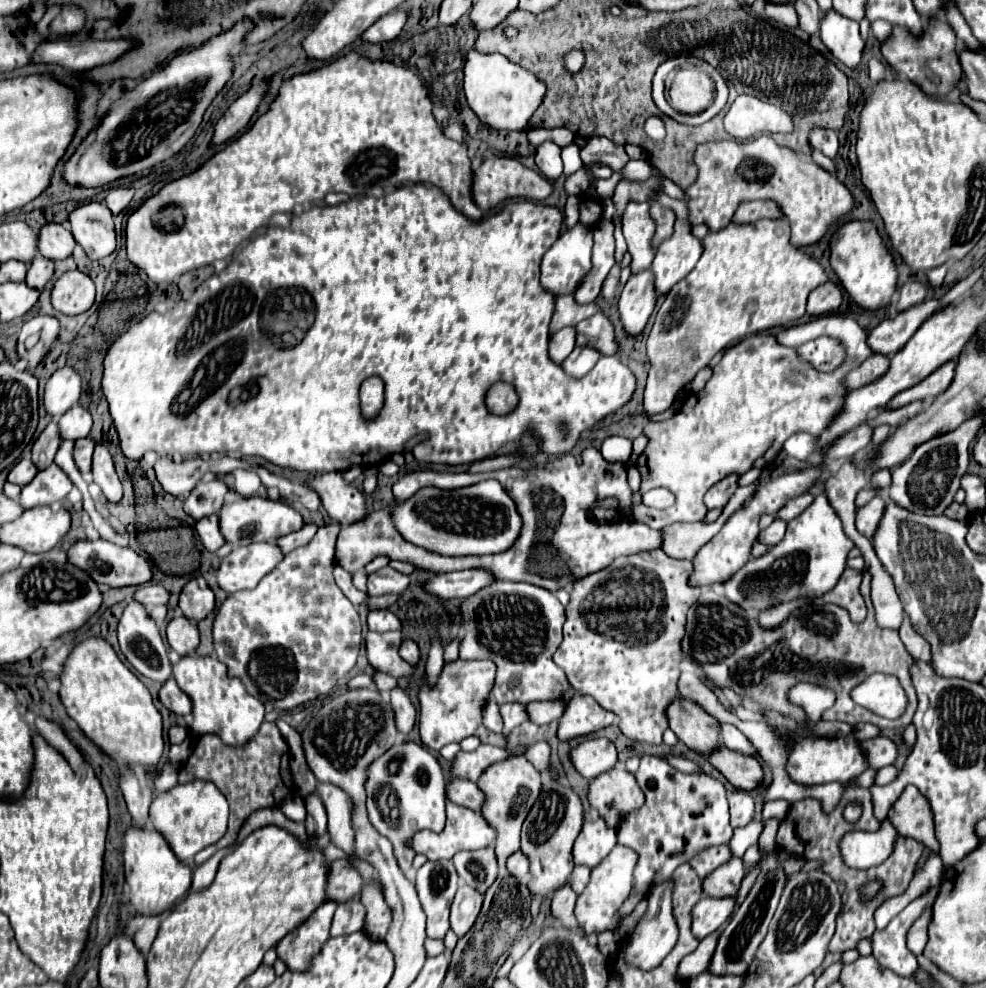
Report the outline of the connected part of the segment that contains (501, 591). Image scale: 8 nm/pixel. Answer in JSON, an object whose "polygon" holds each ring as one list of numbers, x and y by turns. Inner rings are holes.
{"polygon":[[497,580,473,598,463,600,461,610,465,636,459,646,459,656,463,658,463,650,467,650,469,660,489,658,497,664,493,686,497,704,503,704,505,698,525,704,531,700,561,700,569,694,571,686,565,672,551,658,561,644,561,626,565,622,563,604,553,592,533,584]]}

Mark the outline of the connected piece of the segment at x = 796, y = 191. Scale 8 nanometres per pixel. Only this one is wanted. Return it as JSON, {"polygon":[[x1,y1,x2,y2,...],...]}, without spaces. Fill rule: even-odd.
{"polygon":[[769,134,751,142,705,142,695,150,697,180,685,188,689,196,689,224,705,224,711,232,723,230,737,206,749,200,775,200,791,224,791,242,809,246,833,226,837,218,853,208,853,196,845,184,813,160,775,144]]}

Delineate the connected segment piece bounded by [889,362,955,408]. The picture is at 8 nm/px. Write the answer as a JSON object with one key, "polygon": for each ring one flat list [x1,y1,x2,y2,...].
{"polygon":[[945,362,945,366,939,366,929,378,925,378,925,382,919,382,917,386,913,386,913,390,903,390,901,394,897,394,897,398,889,402,889,408,899,408,915,400,935,398,951,384,953,376,955,376,955,362]]}

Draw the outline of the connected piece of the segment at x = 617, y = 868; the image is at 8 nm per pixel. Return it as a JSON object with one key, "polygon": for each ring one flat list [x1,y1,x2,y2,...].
{"polygon":[[615,846,607,858,599,866,591,870,591,878,583,894,577,896,577,906,575,906,575,916,579,926,583,928,585,934,595,934,601,930,615,930,621,918,617,916,619,906,625,902,625,898,631,892,631,876,633,876,633,866,637,862,637,854,629,850,627,846]]}

